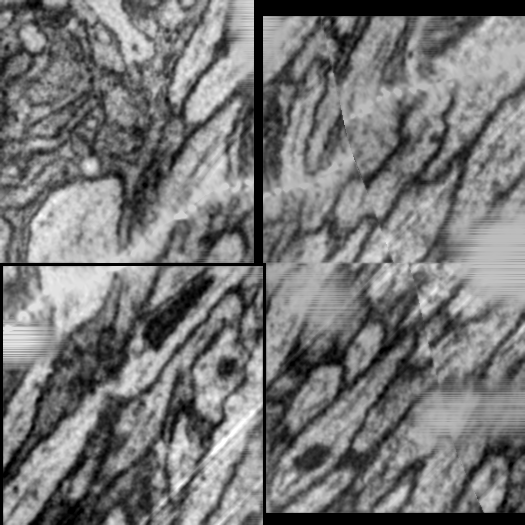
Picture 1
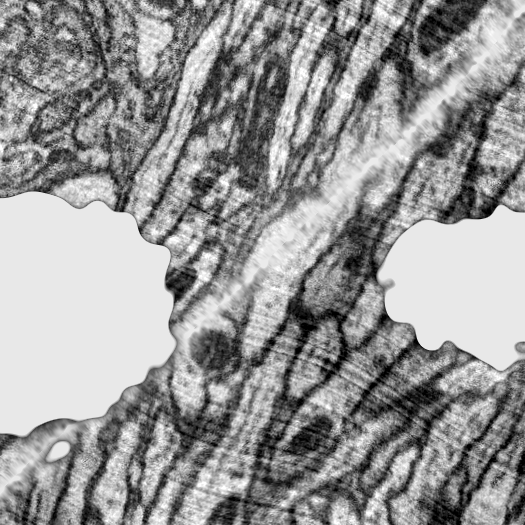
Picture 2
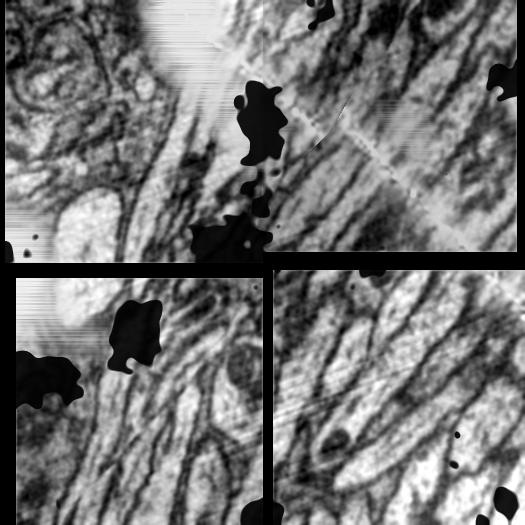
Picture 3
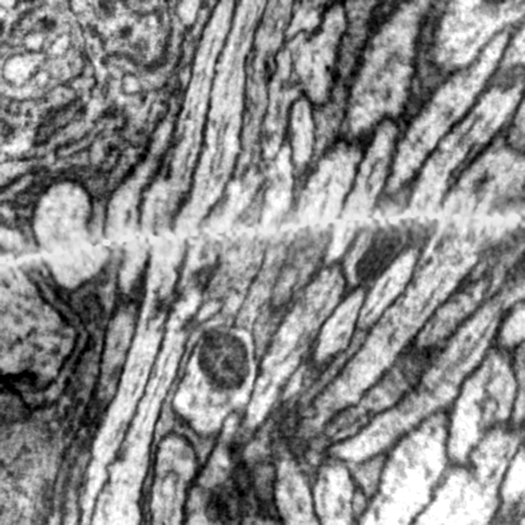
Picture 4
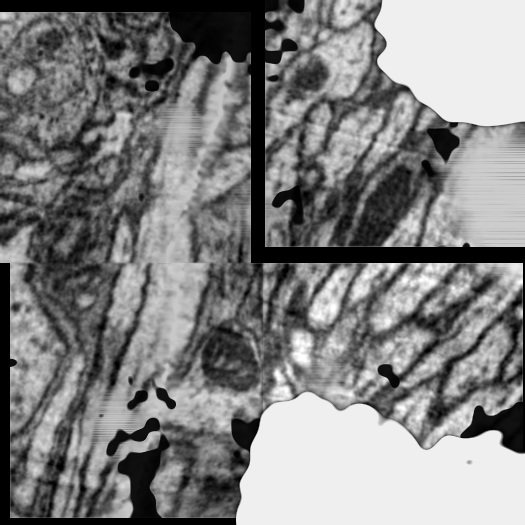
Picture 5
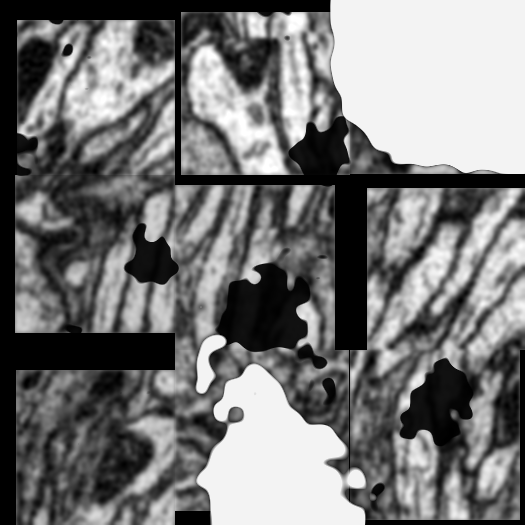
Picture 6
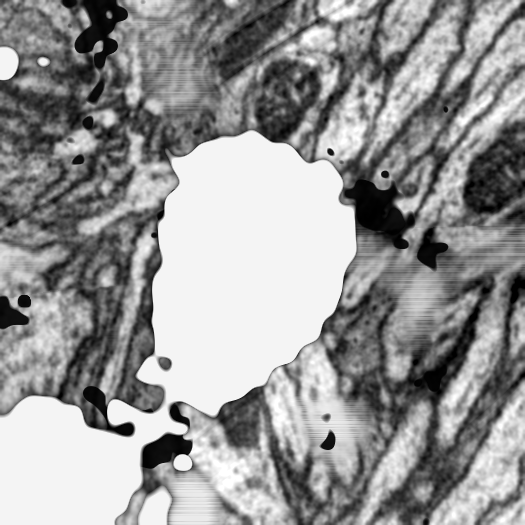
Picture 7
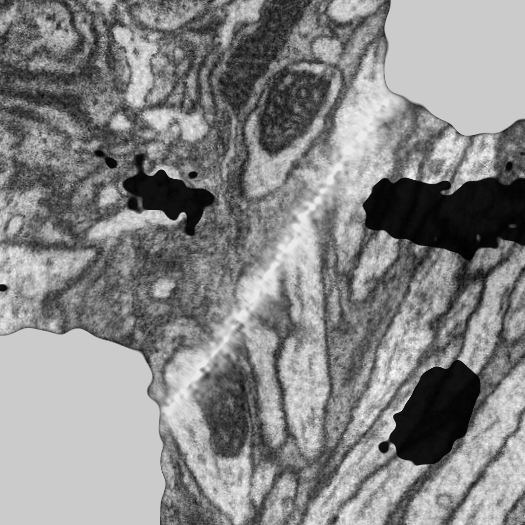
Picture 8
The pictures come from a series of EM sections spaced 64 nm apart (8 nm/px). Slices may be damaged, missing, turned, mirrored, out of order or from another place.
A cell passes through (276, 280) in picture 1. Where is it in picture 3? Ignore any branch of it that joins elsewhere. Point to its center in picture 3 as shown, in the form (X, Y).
(325, 185)

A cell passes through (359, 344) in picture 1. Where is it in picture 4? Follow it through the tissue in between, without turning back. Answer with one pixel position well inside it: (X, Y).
(386, 291)

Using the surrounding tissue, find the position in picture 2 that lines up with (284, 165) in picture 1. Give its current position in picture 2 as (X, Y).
(276, 135)

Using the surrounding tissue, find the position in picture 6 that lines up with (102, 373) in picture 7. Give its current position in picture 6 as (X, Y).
(226, 209)

